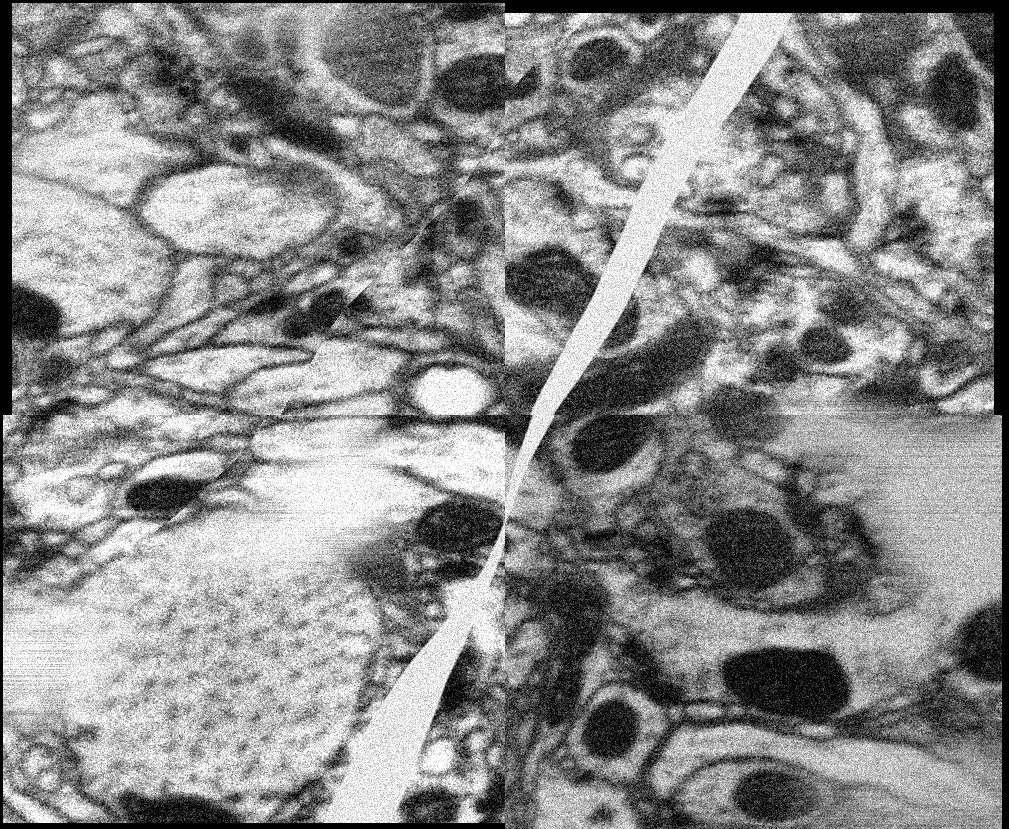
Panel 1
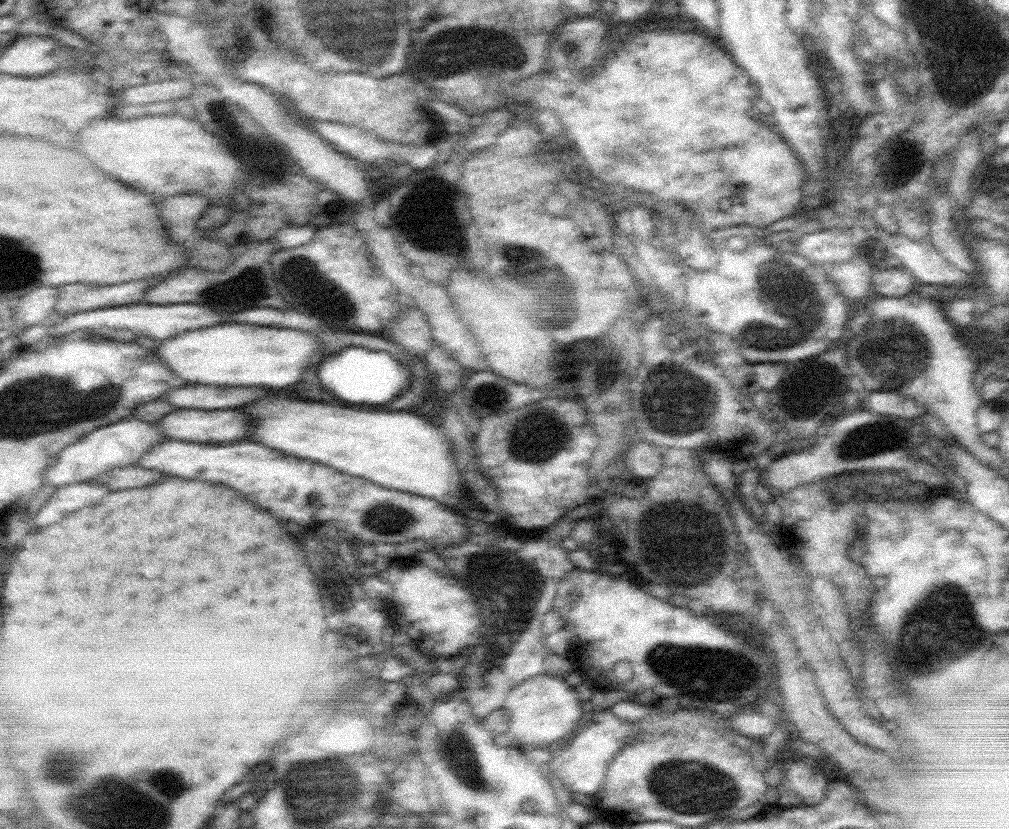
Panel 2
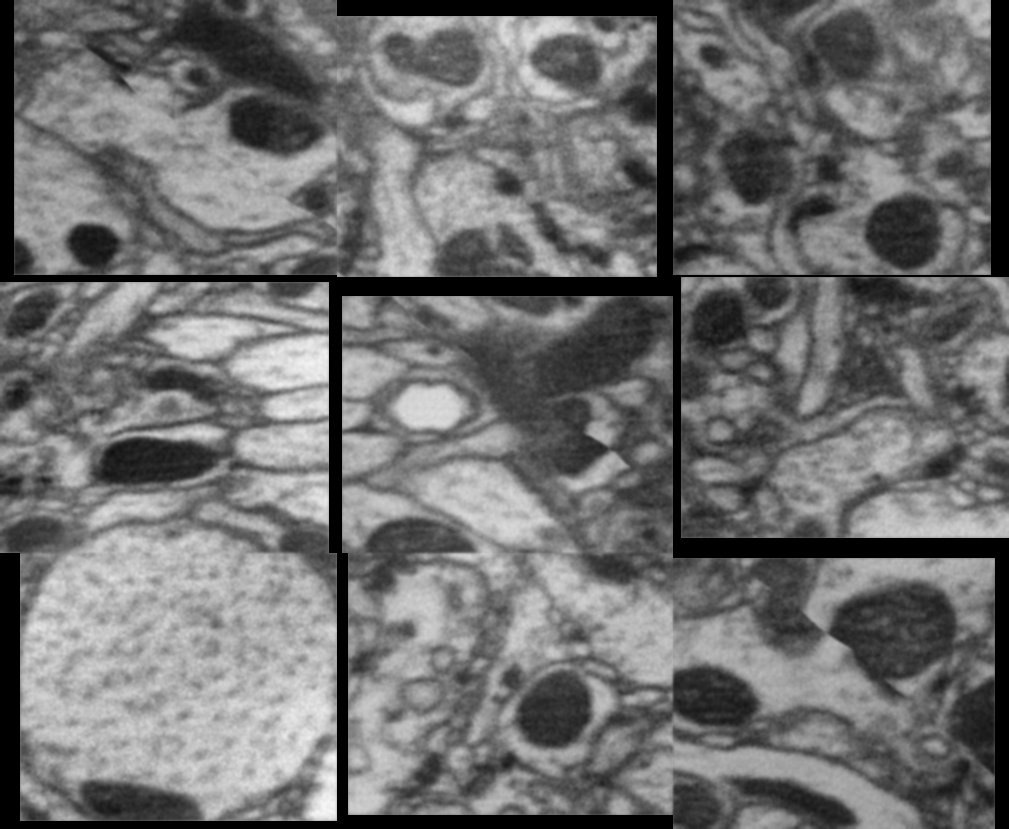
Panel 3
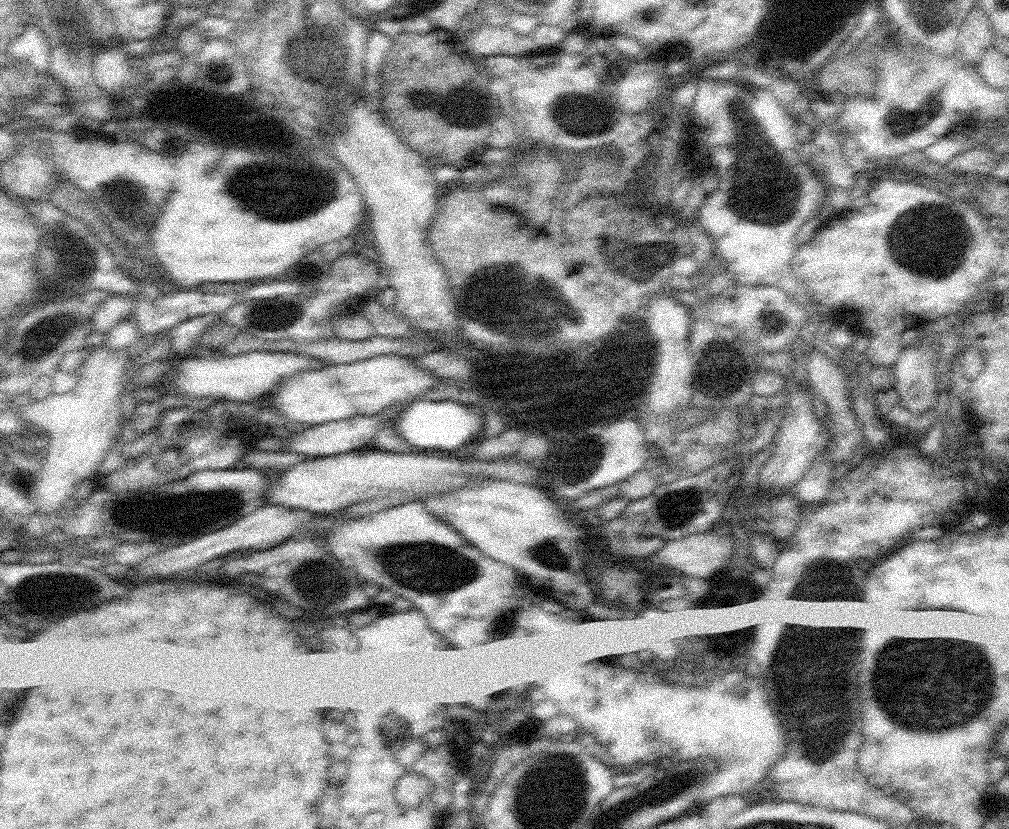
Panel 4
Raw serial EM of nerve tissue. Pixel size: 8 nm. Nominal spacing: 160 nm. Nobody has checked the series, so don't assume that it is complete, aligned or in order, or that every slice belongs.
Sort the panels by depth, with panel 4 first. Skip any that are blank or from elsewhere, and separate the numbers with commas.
4, 3, 1, 2

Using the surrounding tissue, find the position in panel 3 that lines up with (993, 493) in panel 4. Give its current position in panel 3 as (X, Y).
(982, 450)

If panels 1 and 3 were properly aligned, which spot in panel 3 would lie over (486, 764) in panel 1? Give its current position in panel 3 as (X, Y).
(410, 739)

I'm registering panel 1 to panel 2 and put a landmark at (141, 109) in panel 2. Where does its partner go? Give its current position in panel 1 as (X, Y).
(175, 159)

